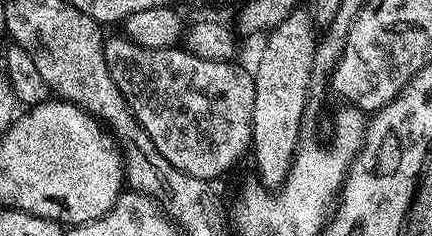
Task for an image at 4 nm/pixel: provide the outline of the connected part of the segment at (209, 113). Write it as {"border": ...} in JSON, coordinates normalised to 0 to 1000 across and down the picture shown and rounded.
{"border":[[[259,157],[243,169],[243,254],[257,343],[285,394],[303,479],[322,530],[359,597],[359,631],[424,733],[477,767],[502,767],[519,725],[530,725],[558,674],[558,653],[579,636],[586,602],[586,466],[590,462],[590,360],[572,297],[546,284],[546,263],[509,267],[470,258],[417,195],[377,208],[340,208],[313,191],[301,165]]]}

